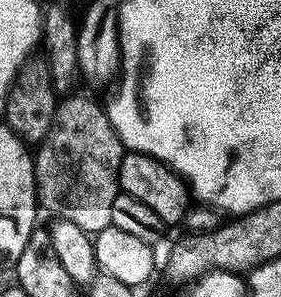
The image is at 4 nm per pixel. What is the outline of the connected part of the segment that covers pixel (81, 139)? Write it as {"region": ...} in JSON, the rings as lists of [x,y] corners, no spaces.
{"region":[[[70,93],[58,101],[47,136],[36,147],[33,176],[37,197],[44,209],[46,206],[57,218],[71,220],[71,224],[79,224],[86,234],[96,236],[99,231],[111,226],[111,203],[119,193],[119,164],[127,151],[111,124],[106,107],[77,93]]]}

